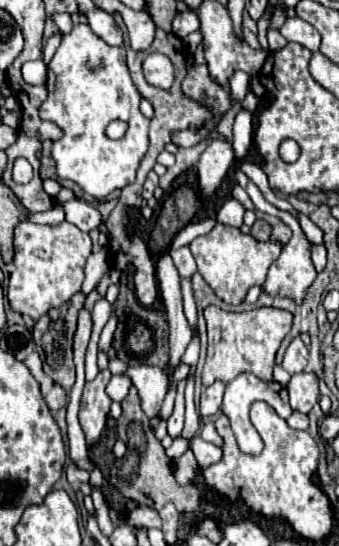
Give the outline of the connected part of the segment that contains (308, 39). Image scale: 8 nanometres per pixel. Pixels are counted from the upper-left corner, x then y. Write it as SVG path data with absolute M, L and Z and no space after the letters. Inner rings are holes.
M292 16L286 18L284 26L280 28L280 34L288 40L288 42L298 42L302 46L306 46L308 50L318 50L320 46L320 34L316 32L316 28L312 24L308 24L306 20Z

